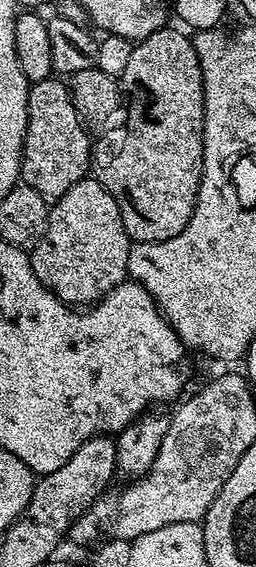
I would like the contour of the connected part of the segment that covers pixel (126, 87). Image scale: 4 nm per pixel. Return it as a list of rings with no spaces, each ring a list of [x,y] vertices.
[[[166,26],[151,34],[147,38],[136,41],[131,50],[131,58],[127,61],[127,70],[119,78],[119,88],[122,93],[129,95],[129,105],[125,108],[125,125],[122,128],[109,126],[104,129],[101,141],[94,143],[91,148],[91,176],[92,179],[107,189],[111,198],[119,206],[119,214],[123,218],[123,226],[127,230],[130,241],[139,244],[150,244],[151,242],[163,242],[167,238],[175,238],[187,226],[191,214],[195,210],[197,201],[197,191],[201,181],[201,171],[203,170],[203,74],[201,73],[201,63],[199,54],[195,54],[195,46],[192,39],[180,32],[180,27],[172,28]]]

